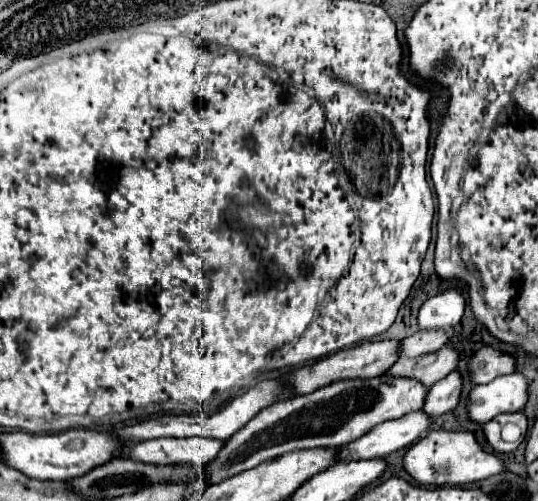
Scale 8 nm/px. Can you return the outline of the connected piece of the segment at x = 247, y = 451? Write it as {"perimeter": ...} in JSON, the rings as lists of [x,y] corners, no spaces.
{"perimeter":[[[377,375],[365,381],[343,379],[331,383],[309,395],[299,395],[261,411],[241,431],[237,431],[221,449],[221,455],[217,455],[217,459],[201,471],[209,475],[211,483],[221,483],[223,479],[229,479],[245,469],[253,469],[263,461],[289,451],[347,445],[383,421],[399,419],[411,411],[419,411],[425,403],[427,391],[429,389],[421,381],[389,375]]]}

